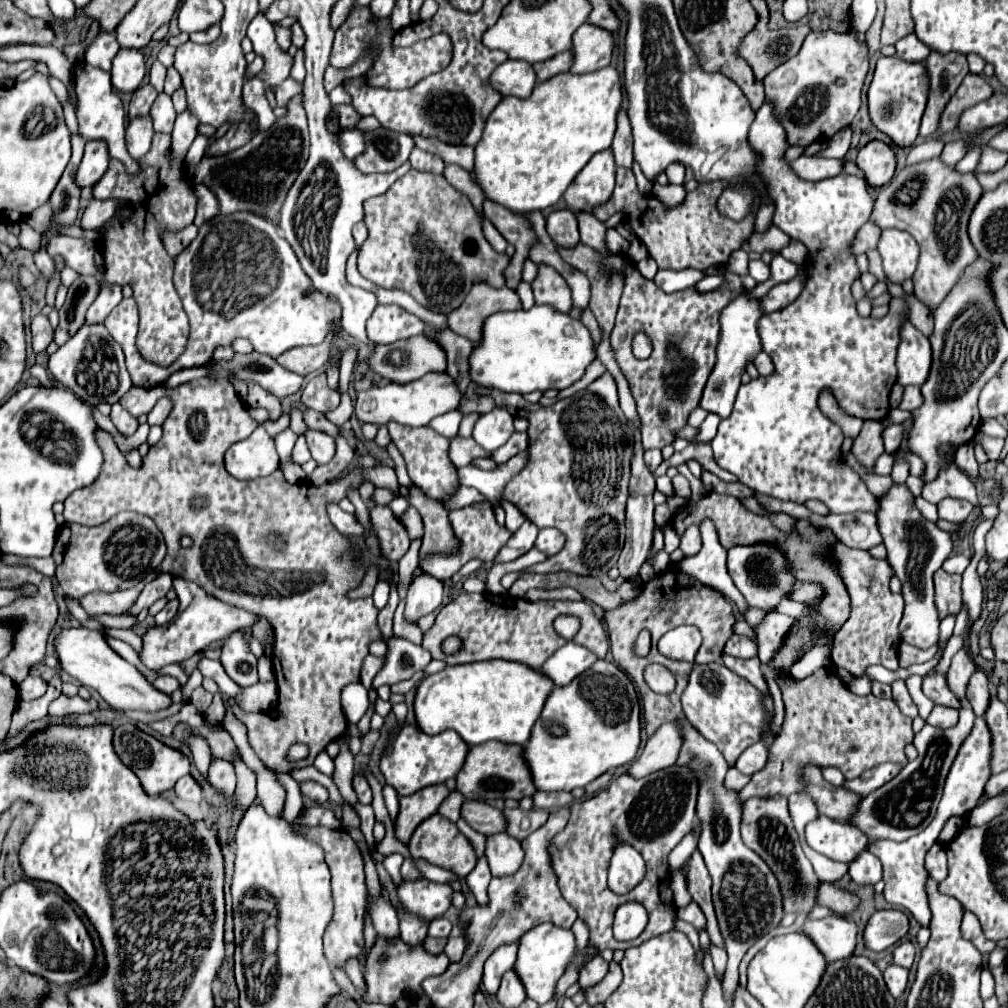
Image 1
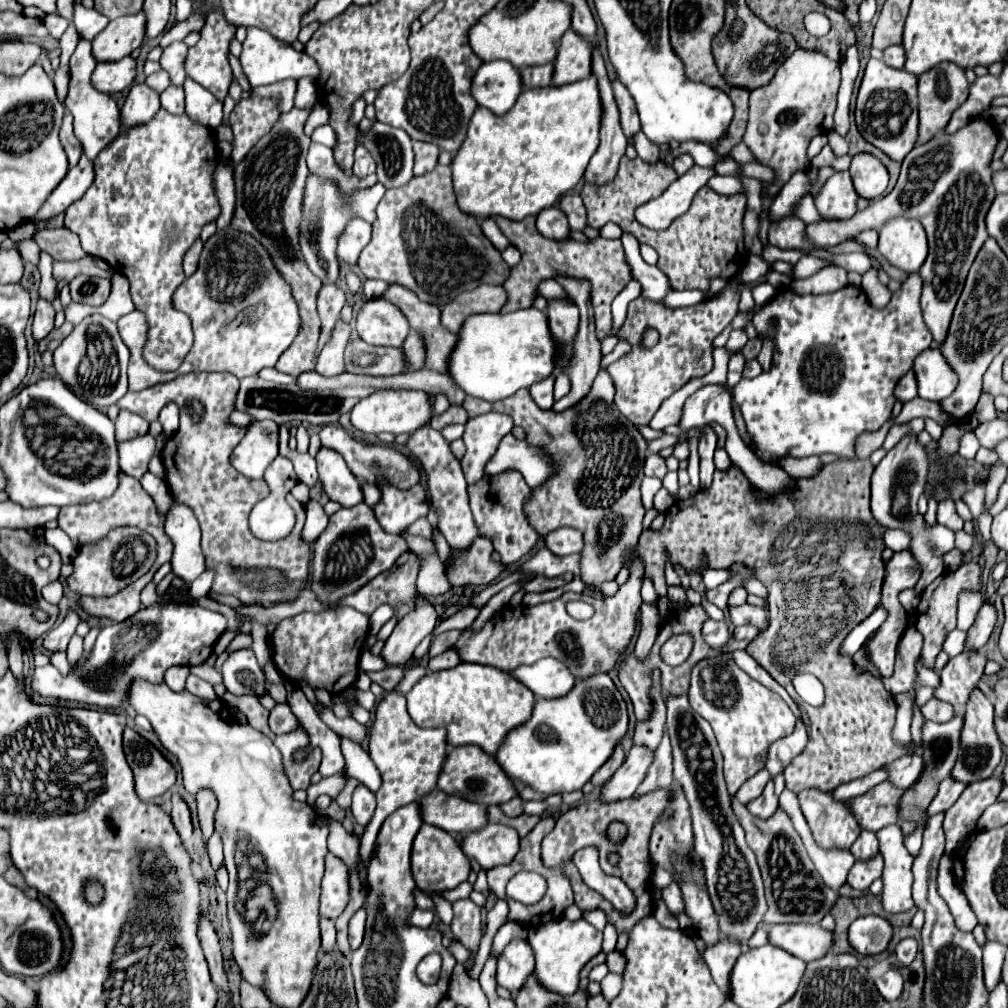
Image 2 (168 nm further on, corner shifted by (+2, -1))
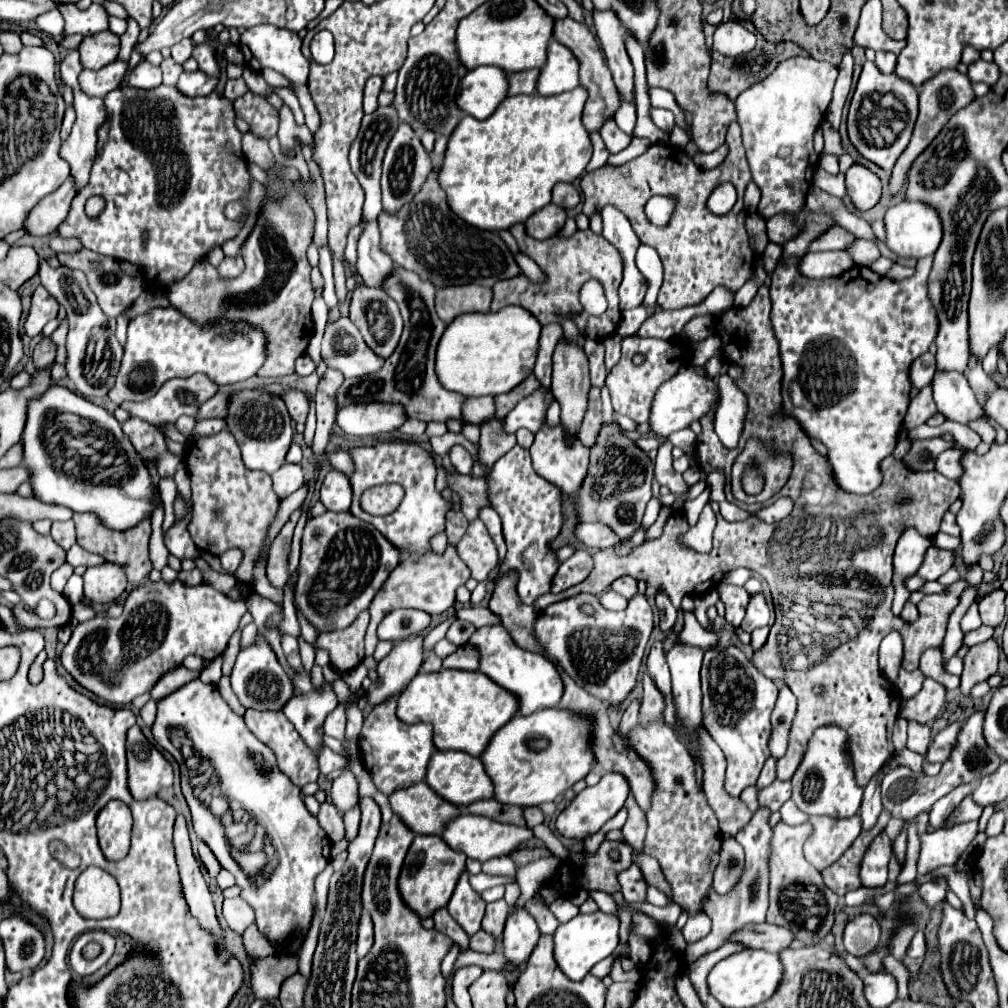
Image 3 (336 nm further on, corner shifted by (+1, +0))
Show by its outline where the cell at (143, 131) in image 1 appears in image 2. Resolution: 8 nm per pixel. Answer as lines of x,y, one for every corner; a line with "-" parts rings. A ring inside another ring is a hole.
136,83
130,87
126,103
122,107
122,119
128,127
148,123
156,109
160,109
160,93
146,83

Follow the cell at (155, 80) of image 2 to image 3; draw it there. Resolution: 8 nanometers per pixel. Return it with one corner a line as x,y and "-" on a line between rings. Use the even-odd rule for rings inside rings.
165,58
165,60
161,62
161,70
163,70
163,84
175,86
179,74
183,72
183,66
177,64
177,62
173,62
173,58

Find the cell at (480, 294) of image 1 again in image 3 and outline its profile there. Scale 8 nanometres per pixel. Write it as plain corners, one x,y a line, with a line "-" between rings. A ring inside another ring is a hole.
477,284
449,286
437,290
435,306
439,318
451,324
459,314
465,312
489,312
491,300
493,300
493,292
485,286
477,286

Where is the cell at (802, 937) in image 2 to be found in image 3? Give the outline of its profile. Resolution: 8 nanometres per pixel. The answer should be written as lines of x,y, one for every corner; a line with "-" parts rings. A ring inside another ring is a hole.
749,924
743,930
739,930
731,940
743,942
749,948
759,948
767,952
783,952
785,948
791,946
795,940
793,930
785,926
775,926
775,924

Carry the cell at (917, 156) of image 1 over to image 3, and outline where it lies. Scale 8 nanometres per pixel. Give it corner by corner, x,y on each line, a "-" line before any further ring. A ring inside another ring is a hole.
977,60
975,64
969,66
969,74
967,74
973,82
983,82
989,88
993,88
997,84
997,80
1001,78
999,66
995,62
985,62
985,60

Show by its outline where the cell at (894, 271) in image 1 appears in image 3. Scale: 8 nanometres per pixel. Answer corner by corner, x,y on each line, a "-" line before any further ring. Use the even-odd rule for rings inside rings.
899,202
891,206
885,214
885,244
899,258
925,258
933,256
941,242
941,222
937,212
923,202

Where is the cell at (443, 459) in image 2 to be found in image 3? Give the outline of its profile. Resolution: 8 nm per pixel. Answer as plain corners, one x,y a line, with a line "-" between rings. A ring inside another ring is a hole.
479,518
469,522
463,538
455,544
455,548
457,548
457,554
461,556
461,560
465,560
465,564
469,564
471,578
475,578
477,582
485,580
489,570
497,564
495,544
493,544
491,536
487,534
485,524

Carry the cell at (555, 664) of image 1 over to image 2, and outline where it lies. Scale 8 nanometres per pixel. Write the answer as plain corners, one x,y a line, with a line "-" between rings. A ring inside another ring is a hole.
550,657
536,661
534,665
522,665
510,671
510,675
526,685
536,699
556,699
564,697
574,687
574,677
568,673
566,665
552,661

